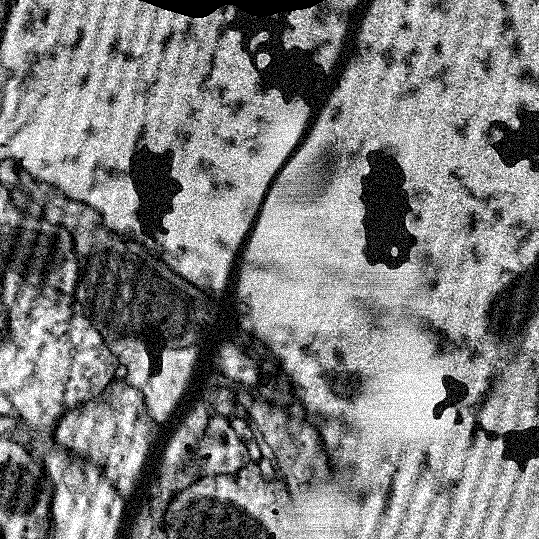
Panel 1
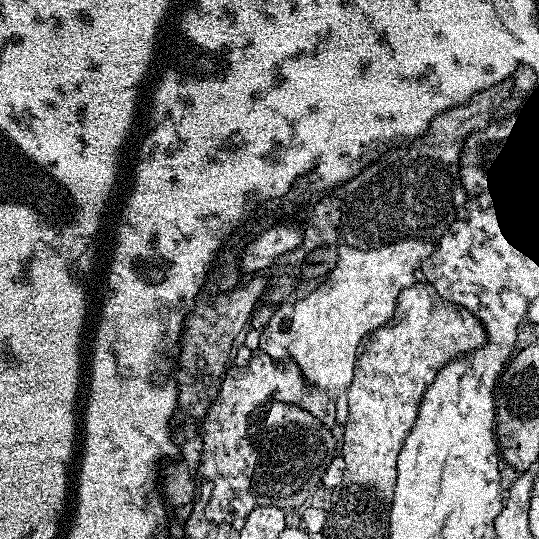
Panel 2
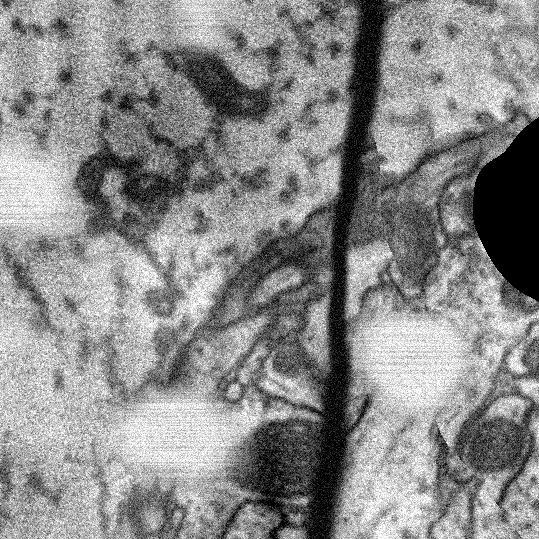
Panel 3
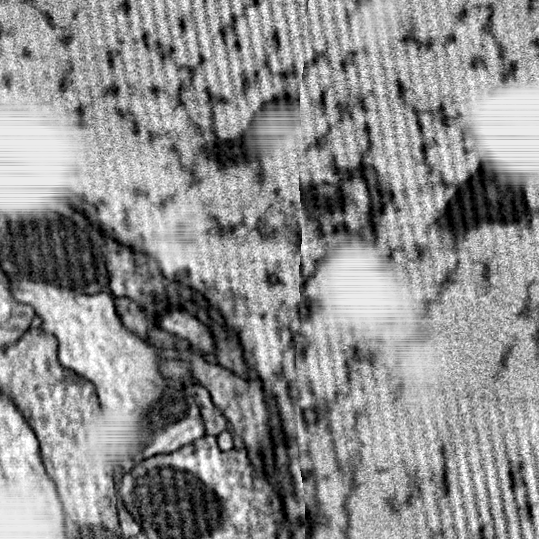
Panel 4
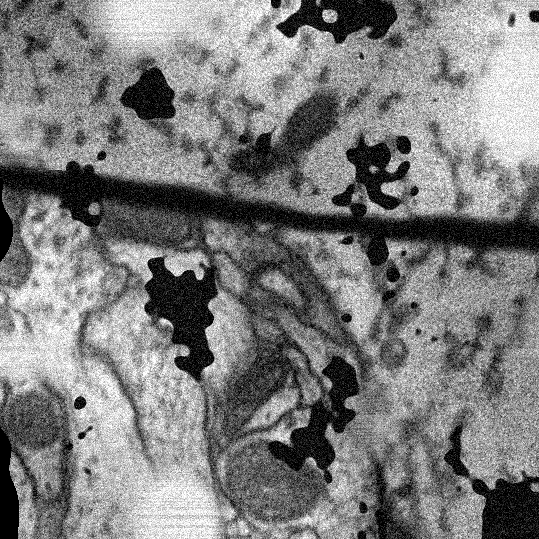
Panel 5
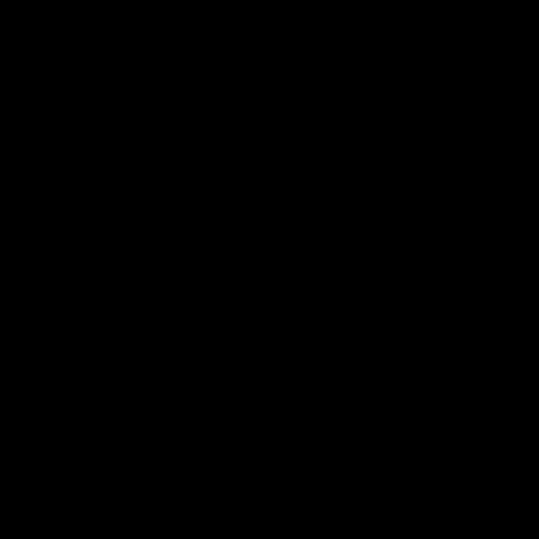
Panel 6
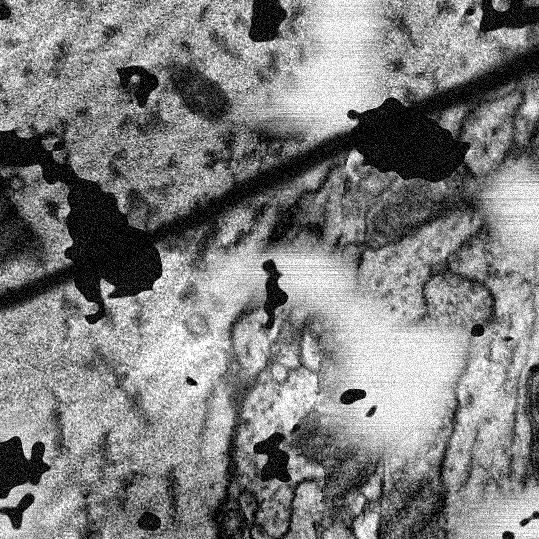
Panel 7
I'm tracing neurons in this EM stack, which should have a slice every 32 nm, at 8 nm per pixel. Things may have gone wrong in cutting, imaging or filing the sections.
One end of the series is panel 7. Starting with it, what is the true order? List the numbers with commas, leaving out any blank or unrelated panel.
7, 5, 4, 3, 2, 1

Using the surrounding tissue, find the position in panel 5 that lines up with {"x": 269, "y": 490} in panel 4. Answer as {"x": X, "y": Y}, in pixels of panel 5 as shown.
{"x": 367, "y": 461}

